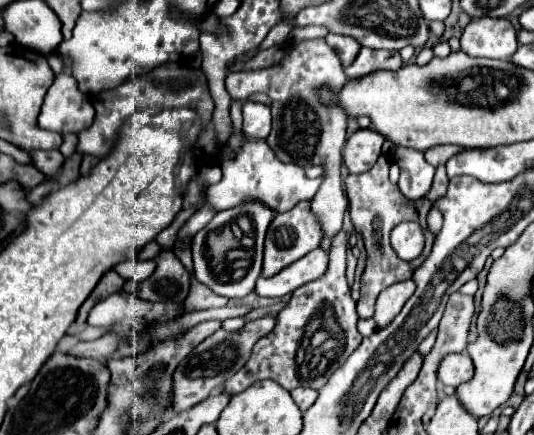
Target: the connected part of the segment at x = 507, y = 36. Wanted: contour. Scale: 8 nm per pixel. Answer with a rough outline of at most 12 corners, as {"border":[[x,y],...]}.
{"border":[[472,19],[460,47],[472,57],[510,59],[518,49],[508,19]]}

